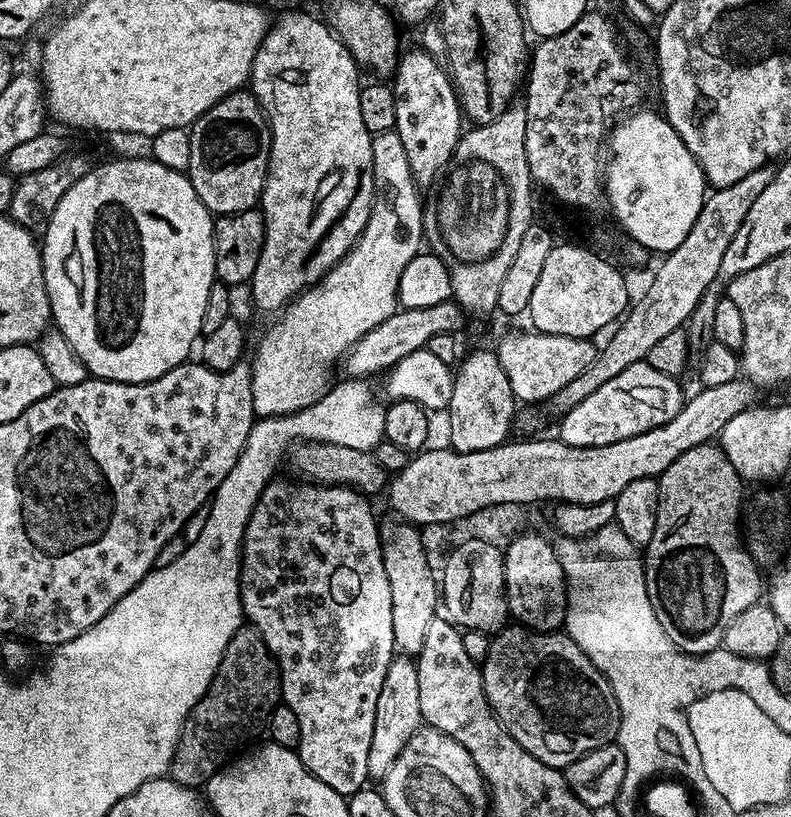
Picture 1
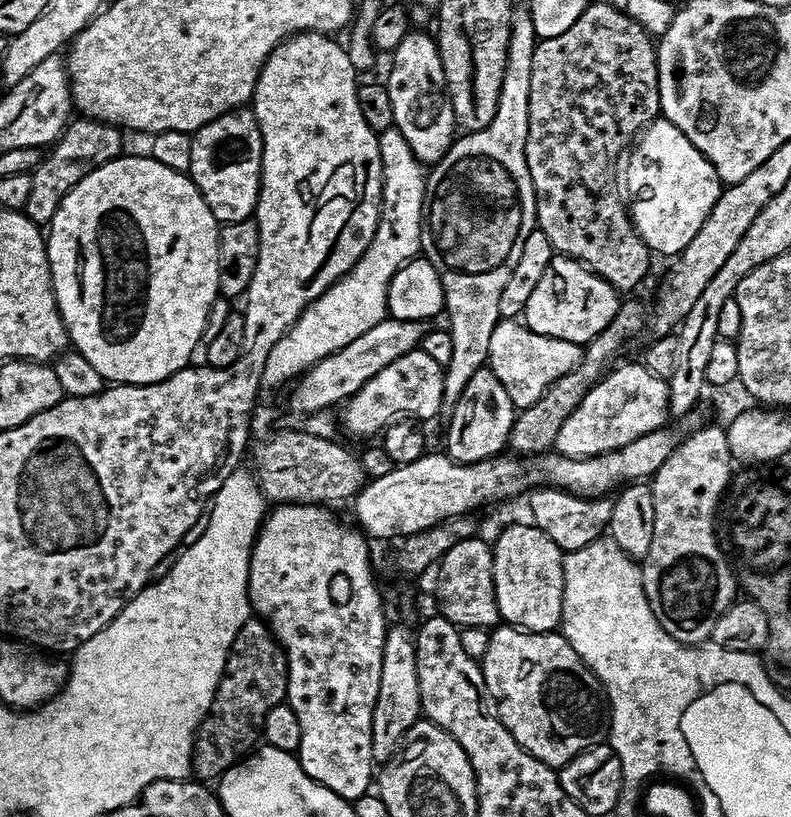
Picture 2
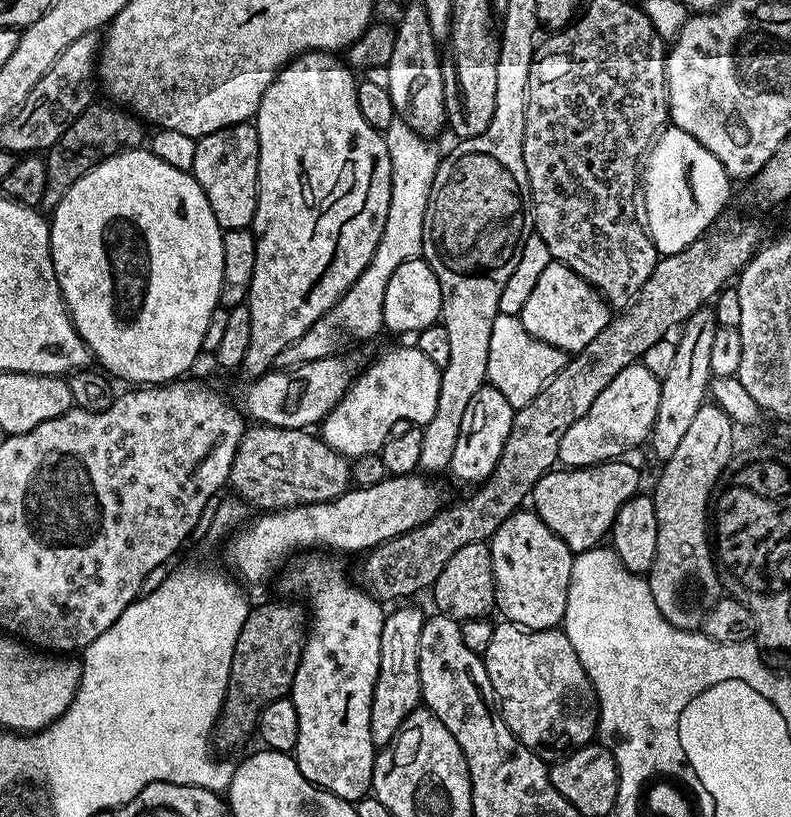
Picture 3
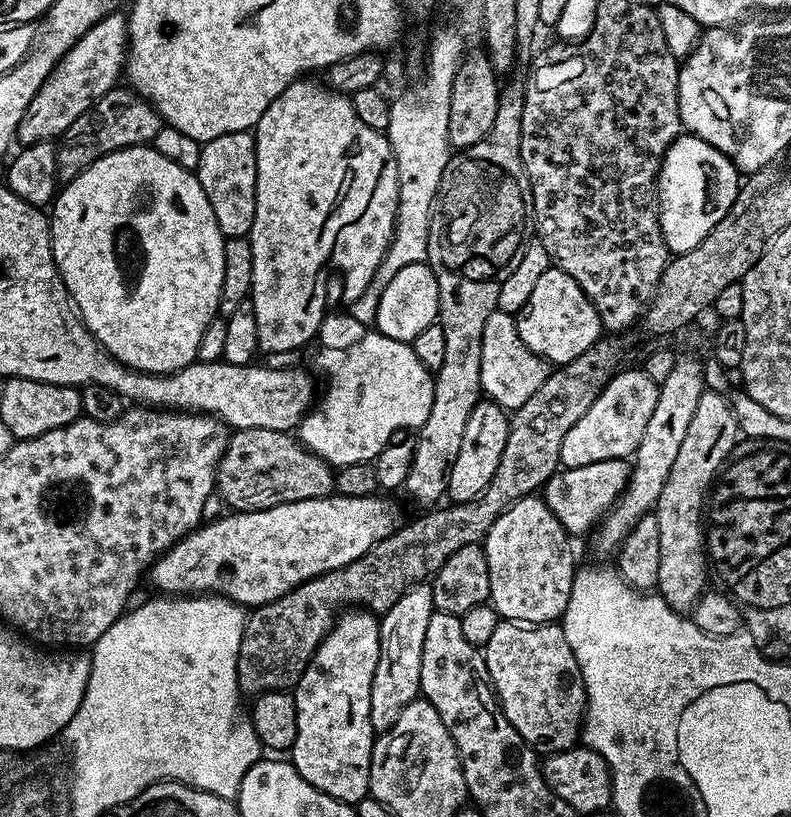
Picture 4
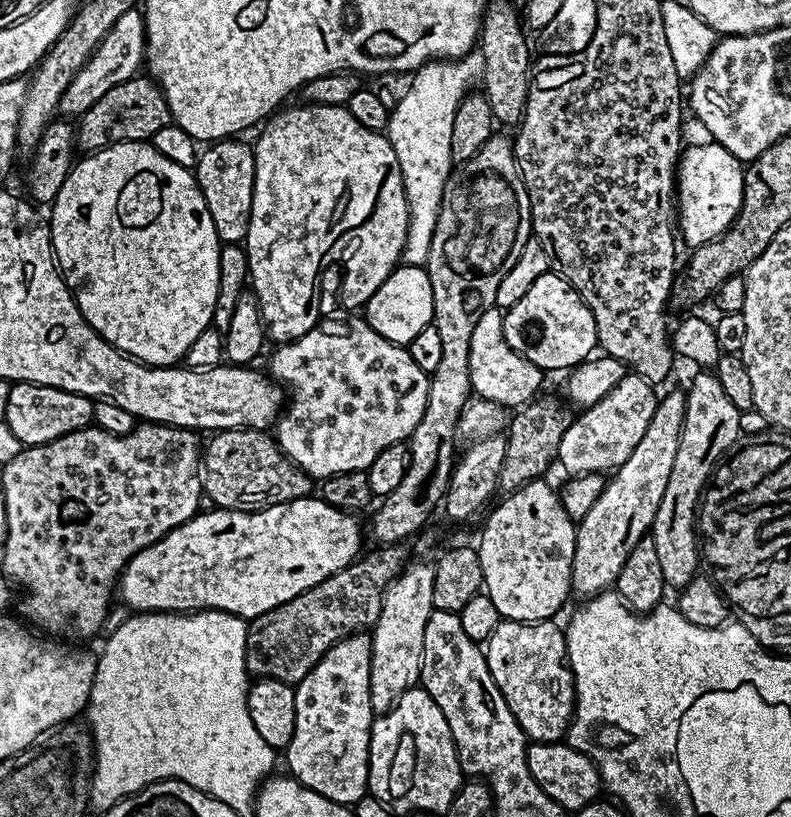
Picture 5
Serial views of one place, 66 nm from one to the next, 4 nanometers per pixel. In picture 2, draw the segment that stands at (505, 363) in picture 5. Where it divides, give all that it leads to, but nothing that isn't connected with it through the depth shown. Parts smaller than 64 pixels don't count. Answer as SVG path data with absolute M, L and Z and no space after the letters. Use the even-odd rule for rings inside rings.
M512 318L501 319L490 334L490 350L487 367L496 375L498 382L506 386L510 402L517 410L529 408L562 374L570 374L584 353L581 345L566 342L562 338L550 338L546 334L534 334L523 322Z

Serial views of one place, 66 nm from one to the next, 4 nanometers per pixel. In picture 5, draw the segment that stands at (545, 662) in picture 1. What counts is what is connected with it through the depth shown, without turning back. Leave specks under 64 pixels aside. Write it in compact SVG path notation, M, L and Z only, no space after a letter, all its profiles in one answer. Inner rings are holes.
M501 619L500 624L494 630L494 634L486 641L486 655L488 657L488 669L494 678L494 682L498 686L498 690L502 694L502 698L506 698L506 706L510 706L510 714L514 714L514 718L518 722L518 726L523 730L529 741L537 744L554 744L563 741L568 734L568 728L572 725L572 714L576 710L577 686L572 677L572 668L568 664L568 647L564 641L566 632L563 627L556 625L555 619L537 620L534 624L527 624L521 620L505 620Z

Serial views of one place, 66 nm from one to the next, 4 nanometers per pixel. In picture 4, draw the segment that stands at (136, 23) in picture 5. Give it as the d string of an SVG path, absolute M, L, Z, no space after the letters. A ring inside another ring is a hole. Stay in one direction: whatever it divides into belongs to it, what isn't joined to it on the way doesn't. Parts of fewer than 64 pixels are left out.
M117 10L98 21L56 65L56 71L30 102L16 131L17 141L21 145L37 144L43 140L55 141L63 136L74 118L86 114L86 110L90 110L90 106L98 102L102 94L121 83L127 59L128 18L123 11Z

